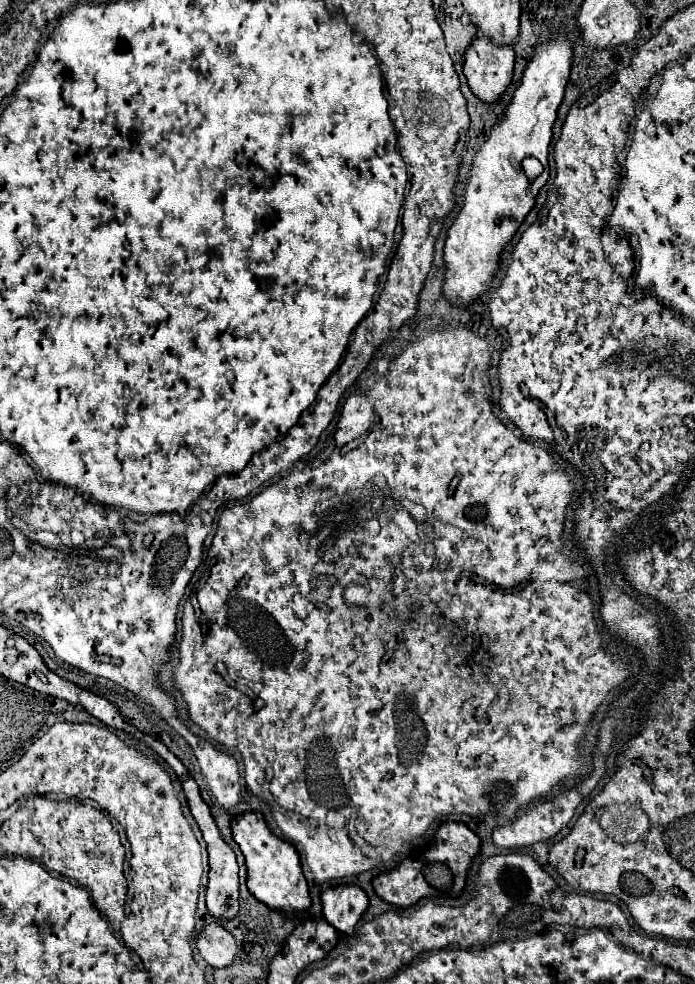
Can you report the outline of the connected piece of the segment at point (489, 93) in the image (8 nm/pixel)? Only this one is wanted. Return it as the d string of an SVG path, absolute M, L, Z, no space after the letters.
M477 34L465 54L463 72L471 92L485 104L495 104L513 80L513 46L495 46Z

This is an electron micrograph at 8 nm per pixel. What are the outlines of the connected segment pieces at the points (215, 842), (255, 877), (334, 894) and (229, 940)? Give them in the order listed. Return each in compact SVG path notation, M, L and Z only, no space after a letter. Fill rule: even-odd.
M188 779L182 782L182 789L187 799L189 809L193 818L197 820L201 832L203 832L203 840L207 842L207 852L209 852L209 886L207 886L207 908L209 908L209 914L215 916L215 918L233 918L237 916L239 912L239 878L237 878L237 872L239 872L239 866L235 862L235 854L233 850L221 840L219 836L219 830L215 826L215 820L209 812L209 806L203 802L198 785L193 779Z
M243 812L231 820L231 834L233 840L239 844L239 850L245 856L247 864L247 886L249 892L263 904L281 910L285 914L301 912L311 906L307 880L301 872L301 862L295 846L287 840L277 838L261 812Z
M335 886L321 892L321 906L325 920L343 934L353 934L355 924L367 910L369 900L359 886Z
M209 922L207 926L203 926L203 930L195 938L195 946L201 958L215 968L229 966L237 954L235 938L219 922Z

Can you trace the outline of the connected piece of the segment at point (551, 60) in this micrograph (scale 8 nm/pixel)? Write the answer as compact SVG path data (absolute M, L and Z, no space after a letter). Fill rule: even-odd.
M557 34L553 42L539 46L531 62L525 68L519 90L515 92L511 104L505 110L503 120L493 126L489 140L477 152L469 184L465 188L465 202L449 228L445 242L445 282L443 296L453 306L465 308L473 304L491 286L491 278L499 268L499 256L503 248L511 242L517 228L523 224L525 216L535 204L539 190L549 178L547 152L551 142L551 128L557 118L557 108L563 100L565 84L571 70L571 36ZM523 158L537 158L543 164L543 174L533 182L527 180L521 162Z

